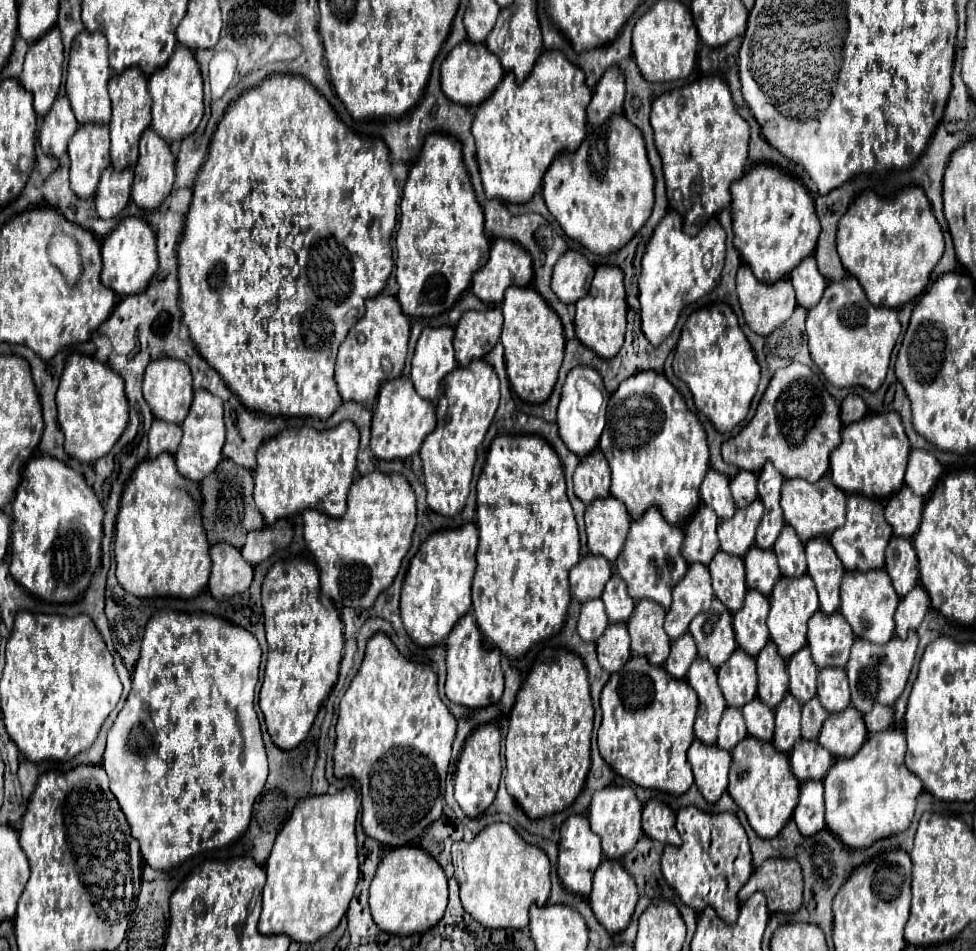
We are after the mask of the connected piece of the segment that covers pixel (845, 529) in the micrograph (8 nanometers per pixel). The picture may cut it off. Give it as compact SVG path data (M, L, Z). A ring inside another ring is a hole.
M849 495L847 499L847 519L845 523L835 529L835 533L829 537L831 545L835 547L841 563L847 571L869 571L869 569L881 569L885 563L885 547L893 535L891 525L887 525L883 517L883 505L865 497L865 495Z

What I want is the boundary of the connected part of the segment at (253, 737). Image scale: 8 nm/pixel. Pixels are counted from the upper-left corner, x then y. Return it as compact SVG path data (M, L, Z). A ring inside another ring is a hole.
M162 610L157 611L149 619L149 625L145 627L145 637L141 643L141 657L133 671L131 693L107 735L103 769L107 771L111 791L117 797L117 801L129 821L131 835L139 841L141 855L143 855L145 863L151 865L153 869L167 871L167 869L181 865L183 861L187 861L189 857L193 857L197 853L225 847L227 843L241 837L245 833L245 829L249 827L255 797L261 793L265 779L267 779L267 755L265 755L265 747L263 747L263 739L261 739L261 731L259 731L257 713L253 709L253 689L257 685L259 665L261 665L261 649L259 649L257 639L247 629L233 625L221 617L215 617L215 615L203 613L203 611L179 613L179 611Z

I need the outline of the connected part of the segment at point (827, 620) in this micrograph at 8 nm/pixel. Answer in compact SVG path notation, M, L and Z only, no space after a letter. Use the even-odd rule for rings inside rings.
M817 611L809 619L807 647L811 649L815 665L821 667L843 667L849 661L849 651L855 635L845 617L835 611L831 615Z

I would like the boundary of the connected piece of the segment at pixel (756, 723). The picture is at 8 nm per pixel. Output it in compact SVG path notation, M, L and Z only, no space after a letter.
M755 697L741 711L743 711L745 723L747 723L747 733L751 737L757 737L761 741L773 739L773 725L775 725L773 709L769 709L759 697Z

